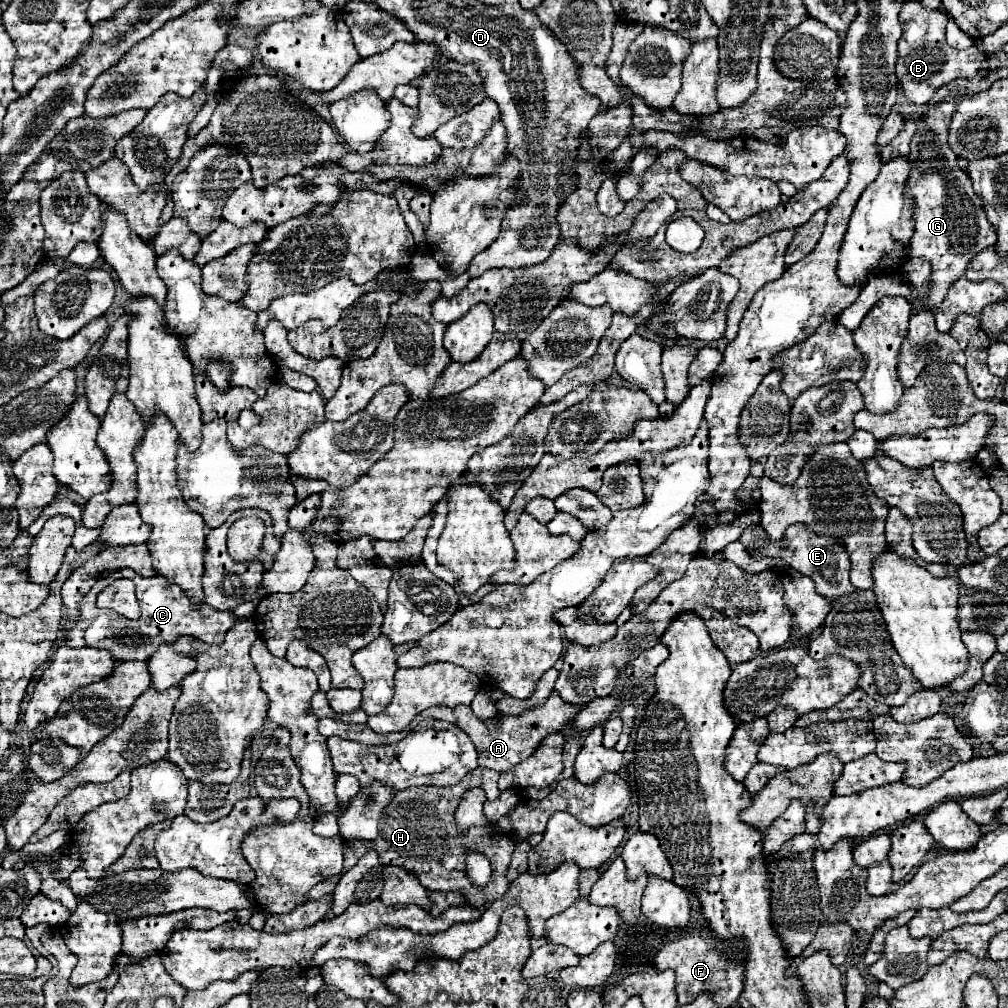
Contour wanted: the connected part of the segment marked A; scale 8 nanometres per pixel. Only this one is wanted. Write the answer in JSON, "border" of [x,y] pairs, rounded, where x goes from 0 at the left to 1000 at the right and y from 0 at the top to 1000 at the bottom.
{"border":[[[548,686],[548,689],[544,691],[544,695],[540,699],[520,705],[516,711],[494,709],[494,711],[478,717],[476,713],[470,711],[466,701],[452,701],[450,703],[450,707],[454,709],[454,721],[458,721],[458,725],[462,725],[462,729],[468,733],[468,737],[474,743],[474,759],[482,761],[482,763],[496,765],[496,767],[504,765],[512,757],[524,753],[544,729],[554,727],[563,717],[567,717],[569,711],[573,709],[573,705],[575,705],[573,699],[565,699],[565,697],[558,695],[552,686]]]}

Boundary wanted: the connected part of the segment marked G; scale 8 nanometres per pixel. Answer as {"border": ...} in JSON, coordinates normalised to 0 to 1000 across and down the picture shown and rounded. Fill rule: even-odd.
{"border":[[[946,98],[923,106],[917,116],[911,118],[905,150],[903,150],[903,178],[899,188],[909,197],[907,211],[907,233],[903,237],[903,255],[913,255],[925,261],[925,283],[923,283],[923,303],[933,305],[942,281],[956,273],[958,261],[978,245],[990,239],[988,225],[980,221],[972,195],[966,191],[962,176],[950,164],[950,156],[940,144],[940,126],[946,112]]]}

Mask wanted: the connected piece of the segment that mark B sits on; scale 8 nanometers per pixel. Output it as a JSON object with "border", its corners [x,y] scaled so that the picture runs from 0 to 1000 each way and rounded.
{"border":[[[909,1],[897,3],[893,9],[893,23],[897,27],[897,33],[891,41],[889,76],[891,76],[891,82],[897,88],[897,94],[901,96],[901,100],[905,100],[911,106],[919,104],[923,100],[923,96],[927,94],[927,90],[931,86],[942,82],[944,78],[966,76],[970,72],[974,61],[978,59],[978,55],[968,45],[952,51],[938,43],[937,35],[938,35],[940,15],[933,9],[921,9]]]}

